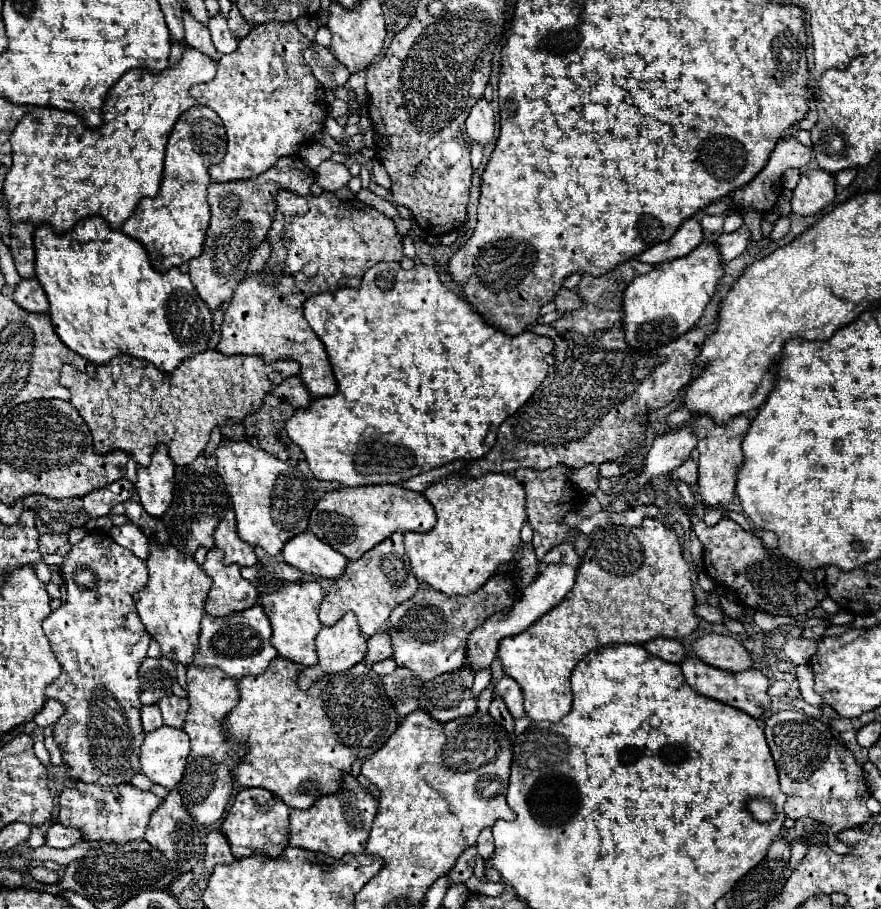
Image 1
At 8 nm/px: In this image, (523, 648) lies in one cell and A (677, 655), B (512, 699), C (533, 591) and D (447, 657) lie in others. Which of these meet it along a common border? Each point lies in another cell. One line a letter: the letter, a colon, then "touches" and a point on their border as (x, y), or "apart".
A: touches (661, 637)
B: touches (520, 690)
C: touches (545, 612)
D: apart

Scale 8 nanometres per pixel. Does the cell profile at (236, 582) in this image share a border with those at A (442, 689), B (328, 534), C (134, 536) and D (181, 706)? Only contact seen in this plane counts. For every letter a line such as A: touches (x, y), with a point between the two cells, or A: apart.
A: apart
B: apart
C: apart
D: apart

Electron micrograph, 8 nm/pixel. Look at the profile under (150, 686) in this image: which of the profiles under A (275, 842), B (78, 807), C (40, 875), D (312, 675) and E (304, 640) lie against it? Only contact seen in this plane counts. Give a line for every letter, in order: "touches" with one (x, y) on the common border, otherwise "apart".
A: apart
B: apart
C: apart
D: apart
E: apart

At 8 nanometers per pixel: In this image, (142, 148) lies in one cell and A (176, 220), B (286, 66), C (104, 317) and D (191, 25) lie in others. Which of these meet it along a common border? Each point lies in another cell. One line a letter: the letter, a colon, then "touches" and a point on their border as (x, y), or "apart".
A: touches (162, 169)
B: touches (202, 83)
C: touches (77, 222)
D: touches (201, 53)

